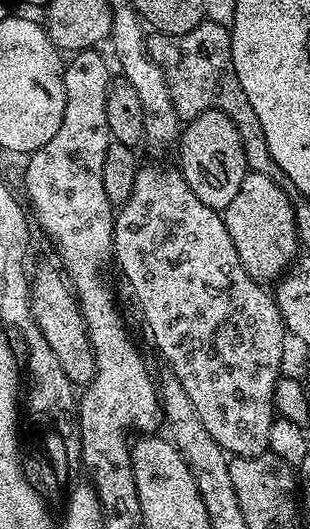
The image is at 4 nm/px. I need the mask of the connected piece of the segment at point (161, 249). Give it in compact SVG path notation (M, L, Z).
M146 164L139 168L128 199L114 219L113 260L122 268L138 300L155 347L170 364L169 372L184 387L205 430L227 454L235 458L258 457L270 448L268 431L276 416L274 388L283 372L282 352L288 330L273 292L244 271L223 214L200 203L182 178L181 168L173 168Z

